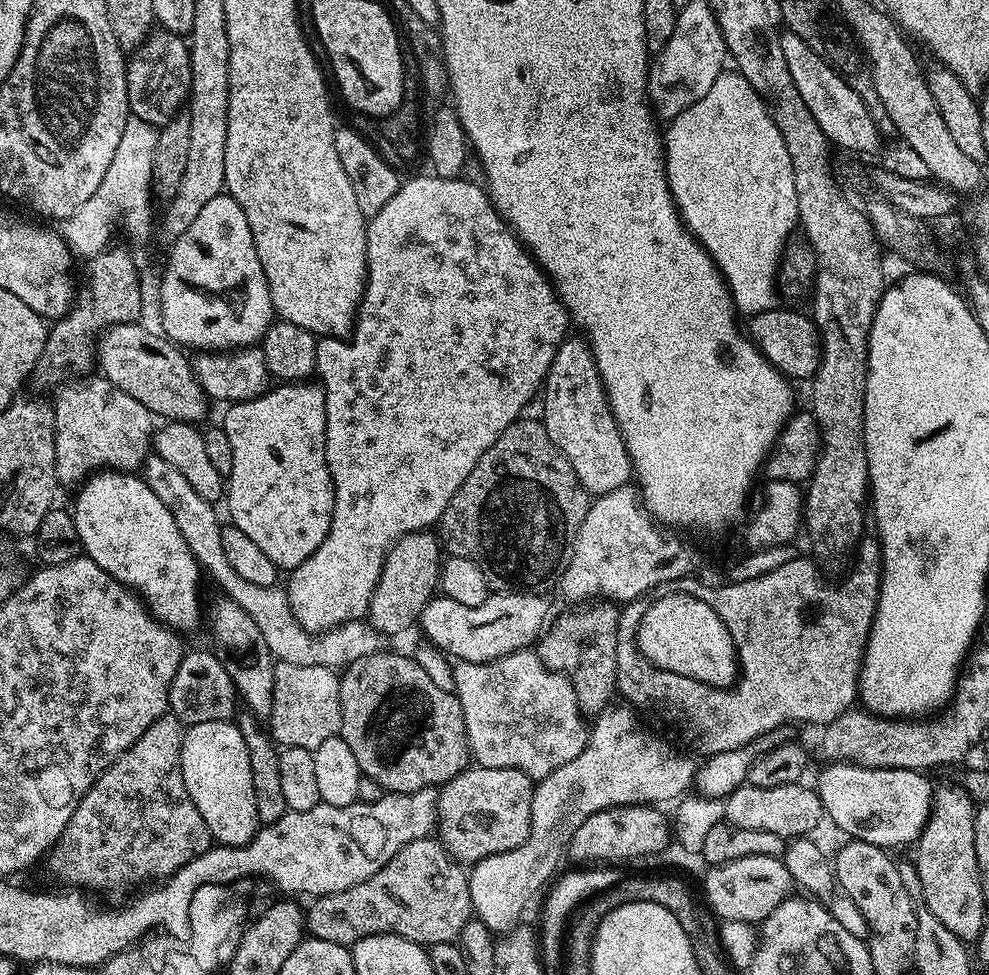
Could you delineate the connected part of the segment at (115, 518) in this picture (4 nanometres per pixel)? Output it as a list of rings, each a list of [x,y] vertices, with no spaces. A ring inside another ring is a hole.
[[[105,470],[93,474],[79,487],[76,505],[70,511],[76,523],[76,539],[83,555],[93,560],[106,574],[110,574],[118,582],[131,588],[145,604],[149,612],[173,629],[192,628],[202,620],[202,604],[200,608],[200,563],[194,558],[186,538],[178,530],[174,522],[174,514],[162,506],[162,498],[150,490],[150,486],[139,475],[130,472],[113,472]]]

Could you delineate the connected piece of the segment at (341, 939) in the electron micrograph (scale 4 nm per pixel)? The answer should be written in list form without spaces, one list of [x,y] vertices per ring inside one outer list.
[[[436,838],[410,842],[378,874],[350,890],[318,896],[306,908],[306,928],[317,940],[351,946],[367,936],[389,932],[415,944],[431,946],[459,941],[462,926],[473,919],[465,865],[454,860]]]

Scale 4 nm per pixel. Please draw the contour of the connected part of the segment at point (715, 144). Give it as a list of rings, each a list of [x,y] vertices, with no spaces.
[[[698,98],[700,103],[700,116],[692,116],[692,124],[672,124],[682,128],[684,140],[663,140],[664,142],[664,173],[668,175],[668,189],[672,195],[673,202],[676,203],[676,210],[684,221],[685,228],[695,236],[710,254],[710,258],[716,263],[716,269],[724,275],[724,281],[728,283],[728,289],[732,295],[733,302],[736,303],[737,313],[751,318],[762,311],[770,311],[777,307],[776,292],[778,293],[778,269],[780,258],[784,254],[784,245],[788,243],[793,235],[792,227],[795,229],[798,224],[798,198],[794,190],[794,178],[776,178],[776,172],[789,172],[792,169],[790,154],[786,150],[786,142],[777,133],[776,124],[771,118],[760,120],[756,112],[752,112],[752,104],[748,100],[703,100]]]

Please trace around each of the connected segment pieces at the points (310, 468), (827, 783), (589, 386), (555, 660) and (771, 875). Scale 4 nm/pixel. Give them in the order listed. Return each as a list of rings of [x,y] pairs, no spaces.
[[[284,382],[269,387],[253,400],[242,400],[231,405],[224,416],[222,427],[230,438],[234,454],[232,469],[226,474],[227,519],[242,534],[247,534],[274,562],[278,570],[297,568],[326,538],[334,514],[334,486],[326,462],[326,398],[324,389],[316,382]]]
[[[828,762],[823,766],[825,768],[821,770],[820,777],[818,777],[816,783],[814,783],[814,789],[817,795],[820,796],[823,813],[830,818],[834,818],[834,821],[846,832],[849,838],[861,840],[862,842],[873,844],[885,850],[893,850],[892,848],[898,847],[899,844],[909,843],[908,845],[911,845],[913,841],[919,837],[920,829],[923,828],[924,821],[928,819],[928,809],[934,791],[934,784],[931,784],[931,782],[924,777],[927,775],[925,775],[923,771],[915,772],[909,768],[864,768],[861,764],[849,764],[847,762]]]
[[[569,335],[560,344],[542,385],[546,434],[561,452],[571,475],[593,497],[618,490],[633,479],[632,460],[624,445],[618,422],[608,405],[608,395],[587,339]]]
[[[603,598],[584,607],[588,606],[581,612],[560,616],[556,621],[553,619],[547,631],[539,637],[534,651],[546,667],[570,677],[581,713],[585,717],[594,718],[617,695],[616,651],[620,608],[613,601]]]
[[[747,856],[725,864],[713,864],[707,871],[703,899],[720,920],[759,925],[794,892],[790,870],[786,870],[783,859],[778,856]]]

